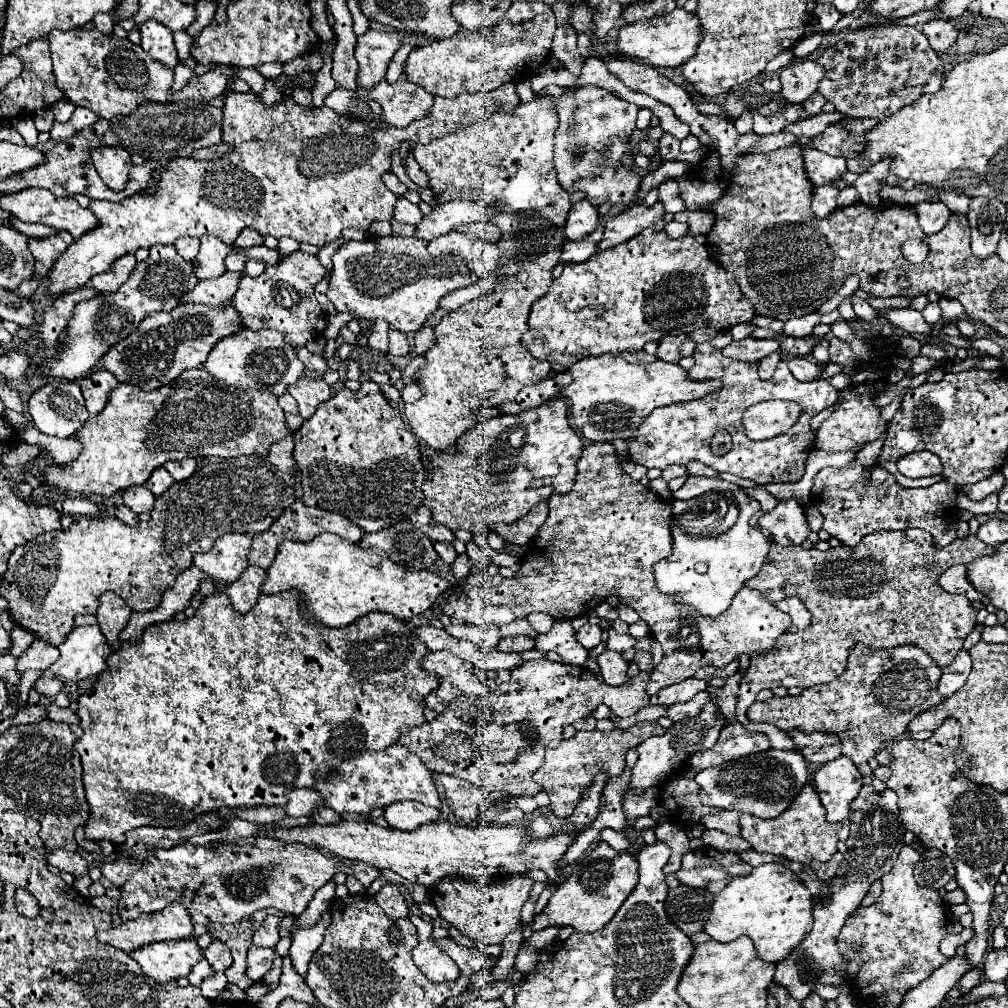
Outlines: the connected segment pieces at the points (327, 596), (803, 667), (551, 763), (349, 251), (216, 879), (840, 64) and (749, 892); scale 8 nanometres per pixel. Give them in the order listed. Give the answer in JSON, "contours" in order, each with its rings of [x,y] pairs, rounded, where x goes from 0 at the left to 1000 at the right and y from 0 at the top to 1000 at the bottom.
{"contours":[[[[322,529],[307,539],[285,537],[277,543],[277,549],[275,549],[271,561],[265,564],[261,588],[279,588],[279,586],[287,586],[287,584],[299,586],[299,590],[301,590],[299,604],[305,608],[305,612],[309,610],[324,622],[342,622],[368,606],[390,608],[396,614],[404,616],[416,608],[422,608],[432,598],[432,594],[445,584],[445,576],[430,566],[406,564],[406,563],[400,564],[394,559],[390,559],[382,547],[362,545],[352,539],[346,539],[344,535],[340,537],[336,531]]],[[[900,525],[900,527],[868,527],[860,531],[850,543],[826,543],[822,547],[813,545],[797,545],[795,541],[789,543],[775,543],[771,539],[765,539],[765,547],[755,563],[755,566],[741,578],[741,582],[747,582],[755,586],[757,592],[761,592],[765,598],[775,596],[781,590],[791,590],[801,604],[805,606],[805,620],[799,626],[792,628],[778,628],[771,634],[769,642],[761,646],[761,650],[747,650],[743,664],[737,668],[735,682],[731,688],[731,703],[729,713],[741,721],[741,725],[759,727],[765,735],[765,741],[771,743],[787,743],[787,735],[773,725],[769,719],[749,719],[741,713],[741,703],[749,697],[749,691],[755,684],[767,684],[767,682],[805,682],[805,680],[816,680],[820,676],[826,676],[838,666],[840,652],[844,644],[850,638],[856,638],[864,644],[886,644],[894,640],[910,640],[930,656],[930,660],[936,664],[939,662],[949,646],[955,642],[957,632],[965,626],[969,620],[969,604],[961,598],[959,592],[941,590],[938,588],[930,574],[945,561],[963,559],[969,553],[985,551],[987,543],[971,537],[967,531],[959,531],[955,535],[947,535],[947,539],[939,541],[938,545],[926,543],[926,533],[922,527],[916,525]]],[[[652,715],[648,717],[632,717],[624,723],[608,723],[608,725],[574,725],[568,733],[557,735],[553,743],[543,743],[541,745],[541,755],[531,765],[529,773],[535,775],[539,785],[547,791],[547,805],[553,811],[564,811],[568,803],[572,801],[576,789],[580,783],[586,779],[586,773],[592,767],[604,767],[604,769],[614,769],[620,763],[620,747],[624,743],[630,743],[632,737],[638,733],[650,731],[650,729],[660,729],[662,723],[656,721]]],[[[455,229],[430,239],[394,233],[344,239],[330,253],[330,271],[322,293],[336,311],[352,309],[358,316],[382,316],[398,330],[412,330],[436,307],[439,293],[491,269],[497,263],[497,255],[499,249],[491,241],[473,233],[457,233]]],[[[259,828],[227,836],[186,836],[180,840],[148,844],[142,860],[122,878],[116,904],[120,912],[134,912],[140,906],[154,906],[170,894],[184,890],[189,912],[201,918],[237,916],[241,910],[261,900],[299,908],[311,888],[334,864],[334,856],[311,840],[299,836],[281,838],[275,832]]],[[[856,27],[852,31],[842,31],[828,45],[820,47],[811,61],[818,66],[813,92],[840,116],[878,118],[898,106],[898,102],[908,102],[908,98],[918,92],[930,92],[936,82],[936,61],[922,47],[912,27]]],[[[759,856],[757,860],[749,860],[739,870],[725,872],[725,876],[709,888],[705,908],[697,924],[713,936],[723,936],[735,928],[741,928],[747,934],[753,951],[771,955],[779,951],[805,924],[805,900],[805,886],[789,866],[773,856]]]]}

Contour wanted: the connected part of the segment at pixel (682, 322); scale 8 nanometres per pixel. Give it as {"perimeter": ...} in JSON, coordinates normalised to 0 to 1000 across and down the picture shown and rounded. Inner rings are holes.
{"perimeter":[[[642,227],[616,243],[594,247],[594,251],[586,253],[578,261],[561,263],[557,275],[549,277],[547,289],[527,305],[525,328],[517,334],[517,340],[531,356],[545,358],[549,368],[559,370],[578,354],[600,350],[614,352],[620,346],[636,348],[642,338],[654,338],[654,332],[670,328],[684,330],[693,324],[723,328],[727,322],[743,320],[747,314],[749,307],[737,295],[729,275],[705,257],[699,243],[691,241],[686,233],[664,237],[660,229],[650,231]]]}

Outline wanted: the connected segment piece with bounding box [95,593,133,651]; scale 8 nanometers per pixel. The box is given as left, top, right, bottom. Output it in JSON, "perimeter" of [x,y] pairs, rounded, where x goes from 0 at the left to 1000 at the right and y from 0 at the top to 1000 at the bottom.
{"perimeter":[[[102,588],[98,592],[98,604],[96,604],[94,612],[98,616],[100,628],[104,630],[106,638],[112,646],[118,644],[118,628],[122,626],[122,622],[126,622],[130,608],[132,606],[124,600],[124,596],[118,590]]]}

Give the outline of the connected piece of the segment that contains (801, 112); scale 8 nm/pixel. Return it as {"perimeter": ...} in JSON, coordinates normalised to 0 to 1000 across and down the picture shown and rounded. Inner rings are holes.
{"perimeter":[[[743,82],[721,94],[719,110],[725,118],[731,118],[739,108],[747,110],[747,130],[751,134],[775,132],[783,122],[803,116],[797,104],[781,102],[775,92],[761,92],[755,82]]]}

